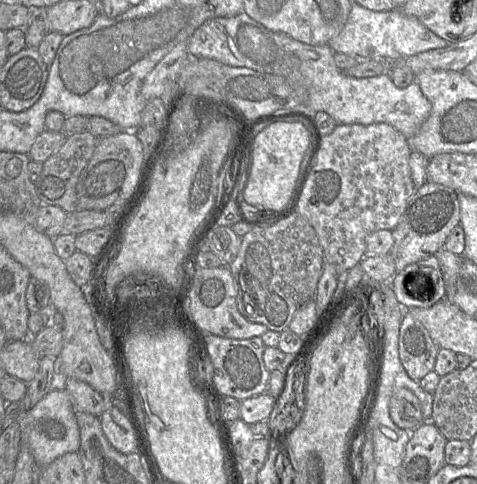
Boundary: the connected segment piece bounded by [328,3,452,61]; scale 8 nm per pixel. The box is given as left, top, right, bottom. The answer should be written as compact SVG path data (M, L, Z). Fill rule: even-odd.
M357 3L352 4L342 30L328 43L334 53L343 53L359 59L377 58L383 61L396 61L449 44L452 43L438 37L417 18L406 15L401 10L373 11Z

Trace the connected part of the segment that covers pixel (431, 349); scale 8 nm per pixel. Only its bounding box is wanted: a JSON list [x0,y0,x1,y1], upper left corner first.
[399,311,438,381]

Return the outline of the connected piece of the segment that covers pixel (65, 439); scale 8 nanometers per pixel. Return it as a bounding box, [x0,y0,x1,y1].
[16,389,80,468]

